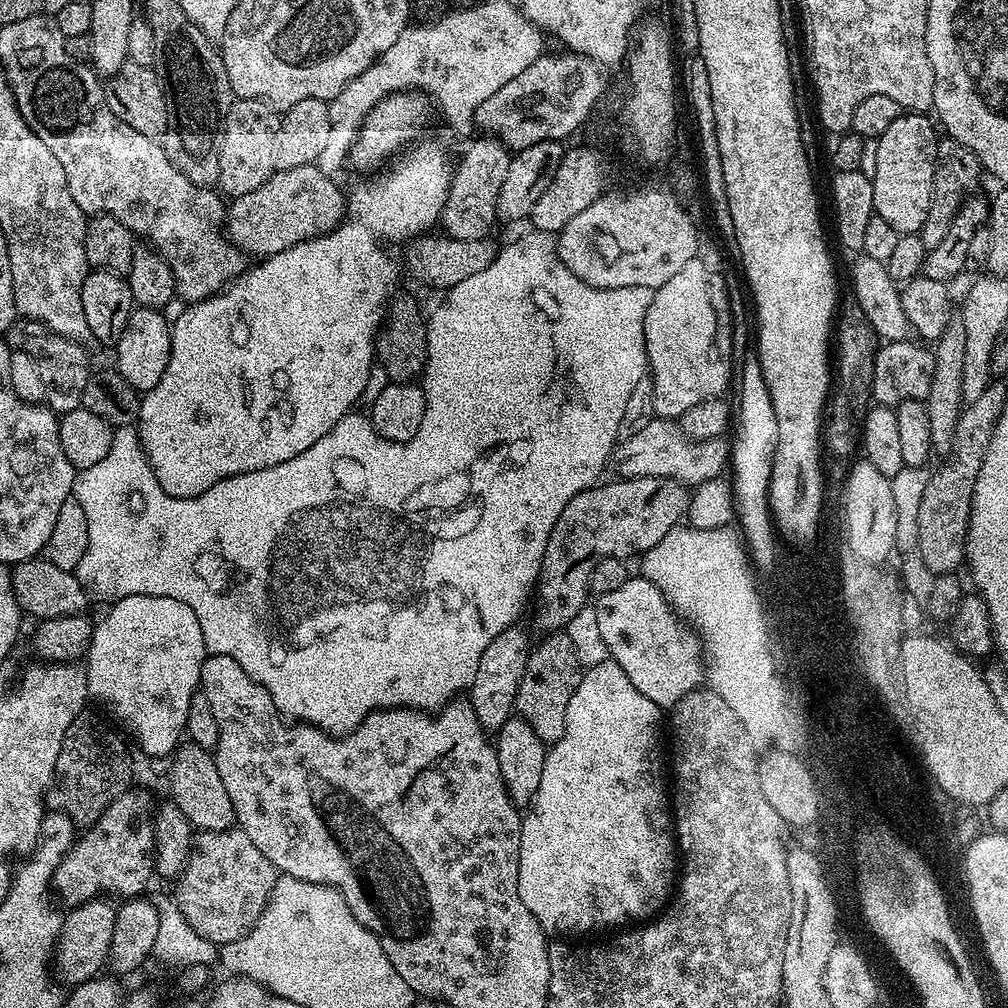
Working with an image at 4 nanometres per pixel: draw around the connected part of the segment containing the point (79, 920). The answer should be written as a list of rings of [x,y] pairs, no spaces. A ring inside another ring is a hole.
[[[108,898],[87,900],[85,904],[73,907],[69,916],[62,920],[60,938],[54,949],[54,972],[65,985],[75,986],[88,980],[95,980],[105,971],[111,935],[114,933],[117,905]]]

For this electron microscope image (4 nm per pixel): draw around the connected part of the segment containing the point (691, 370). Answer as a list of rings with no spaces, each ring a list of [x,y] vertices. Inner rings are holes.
[[[697,258],[686,262],[686,266],[682,266],[682,270],[678,270],[678,274],[674,274],[674,278],[670,278],[670,282],[666,282],[661,288],[655,289],[656,296],[647,303],[644,312],[644,354],[646,357],[647,367],[650,369],[650,379],[654,388],[654,406],[657,413],[663,414],[668,418],[679,417],[681,412],[690,410],[694,406],[698,406],[704,400],[720,398],[725,395],[724,391],[728,388],[728,379],[734,376],[734,360],[732,364],[732,308],[728,305],[728,292],[724,289],[724,280],[711,268],[708,264],[703,264],[703,259]]]

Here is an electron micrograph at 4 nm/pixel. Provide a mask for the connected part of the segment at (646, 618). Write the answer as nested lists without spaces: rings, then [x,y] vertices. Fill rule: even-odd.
[[[629,578],[619,590],[595,597],[594,607],[598,614],[598,634],[602,634],[602,642],[606,642],[609,657],[624,671],[626,678],[634,682],[634,690],[646,694],[646,698],[650,698],[650,702],[654,702],[657,708],[672,710],[688,692],[701,687],[702,650],[697,644],[697,635],[682,623],[680,617],[673,612],[672,605],[650,581]]]

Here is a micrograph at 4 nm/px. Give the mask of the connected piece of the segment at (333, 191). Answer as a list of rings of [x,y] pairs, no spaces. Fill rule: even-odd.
[[[315,164],[277,170],[258,186],[258,190],[231,201],[227,231],[234,234],[241,249],[261,248],[264,254],[282,252],[304,240],[322,236],[337,227],[346,216],[346,196],[336,189],[336,182],[333,177],[322,174]]]

